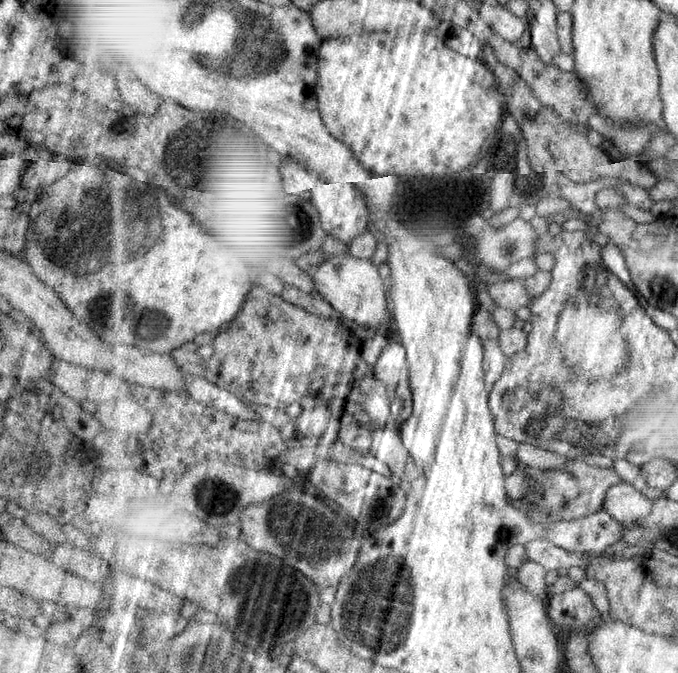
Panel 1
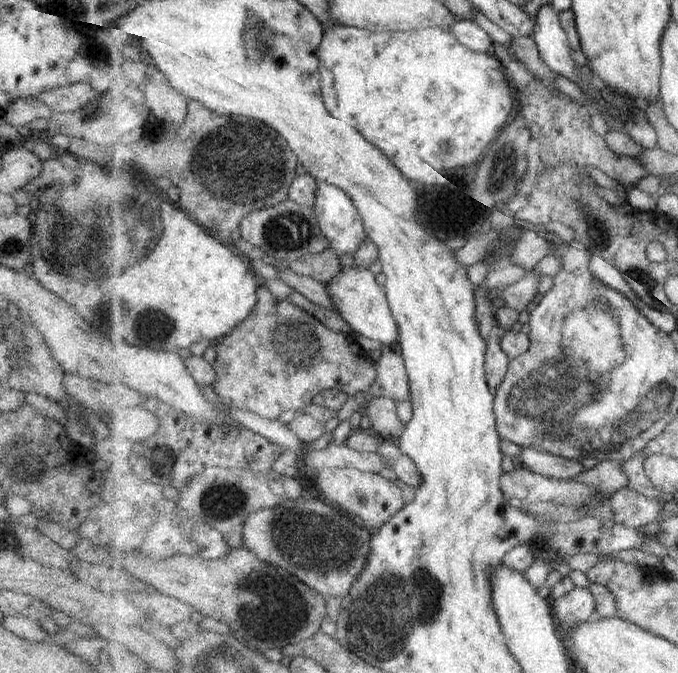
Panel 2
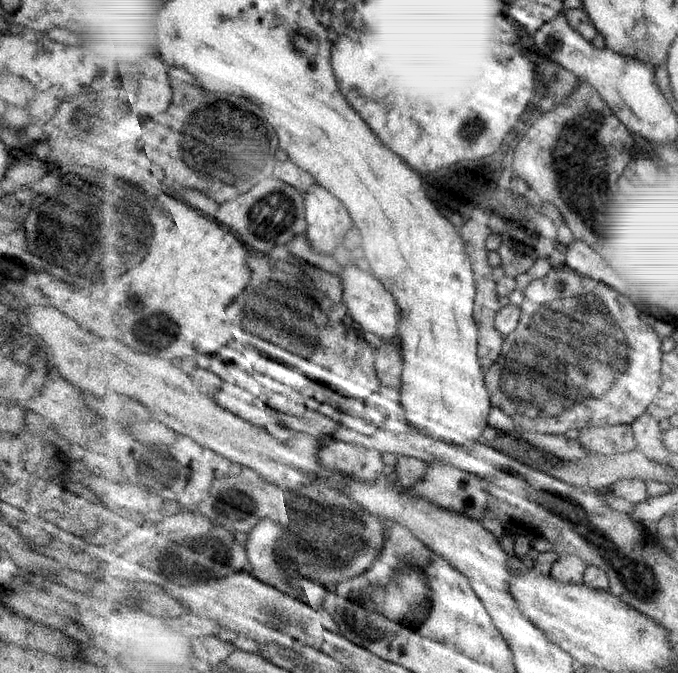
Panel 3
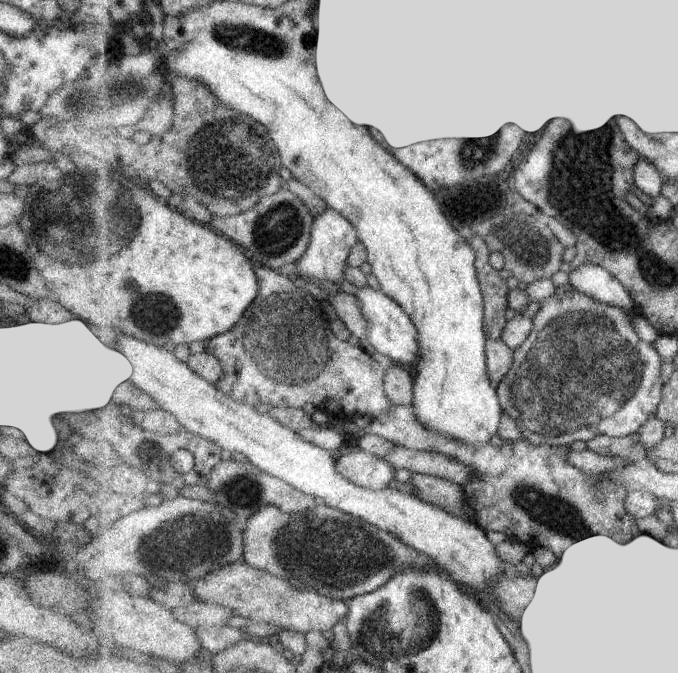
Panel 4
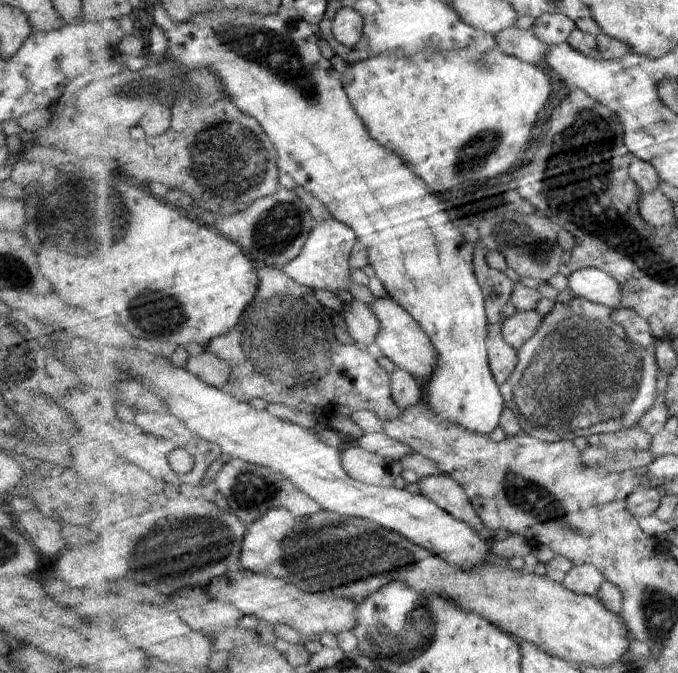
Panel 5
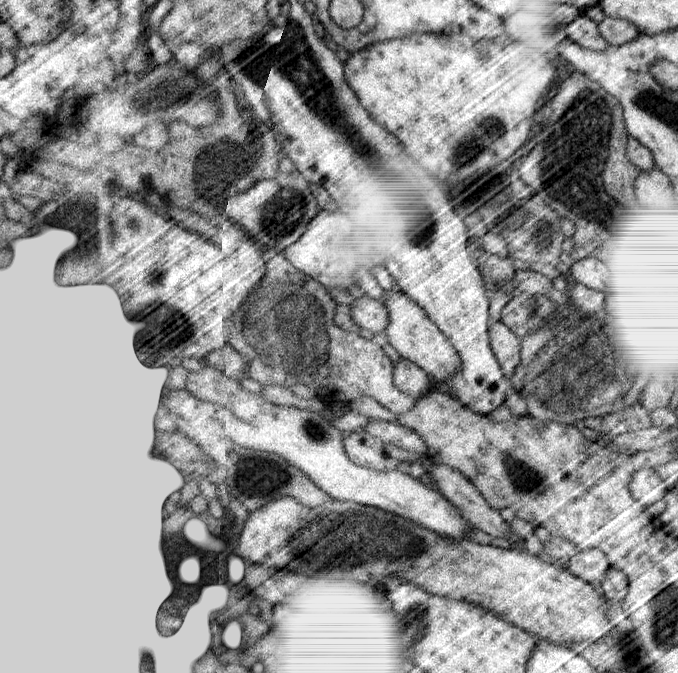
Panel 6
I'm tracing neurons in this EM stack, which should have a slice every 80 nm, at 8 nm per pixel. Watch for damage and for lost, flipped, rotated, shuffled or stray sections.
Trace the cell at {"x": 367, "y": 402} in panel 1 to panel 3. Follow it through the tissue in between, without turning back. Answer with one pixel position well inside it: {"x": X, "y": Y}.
{"x": 386, "y": 408}

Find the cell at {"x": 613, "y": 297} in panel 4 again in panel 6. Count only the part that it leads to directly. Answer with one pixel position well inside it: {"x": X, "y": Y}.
{"x": 592, "y": 273}

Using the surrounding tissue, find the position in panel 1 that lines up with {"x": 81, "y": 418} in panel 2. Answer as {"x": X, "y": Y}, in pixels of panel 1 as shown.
{"x": 82, "y": 412}

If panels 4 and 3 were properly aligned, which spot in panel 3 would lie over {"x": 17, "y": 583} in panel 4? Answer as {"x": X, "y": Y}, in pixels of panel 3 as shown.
{"x": 22, "y": 598}

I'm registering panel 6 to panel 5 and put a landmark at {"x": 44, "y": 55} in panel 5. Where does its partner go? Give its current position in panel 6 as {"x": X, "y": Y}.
{"x": 42, "y": 69}

